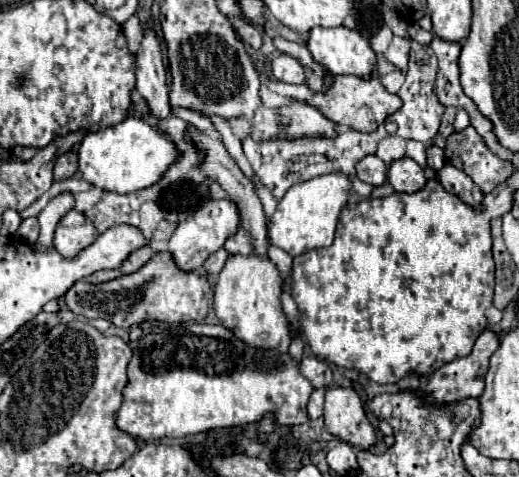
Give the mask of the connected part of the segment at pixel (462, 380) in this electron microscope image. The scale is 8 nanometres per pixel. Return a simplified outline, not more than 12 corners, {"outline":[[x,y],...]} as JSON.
{"outline":[[483,331],[471,355],[445,363],[423,393],[433,403],[483,393],[499,339]]}

